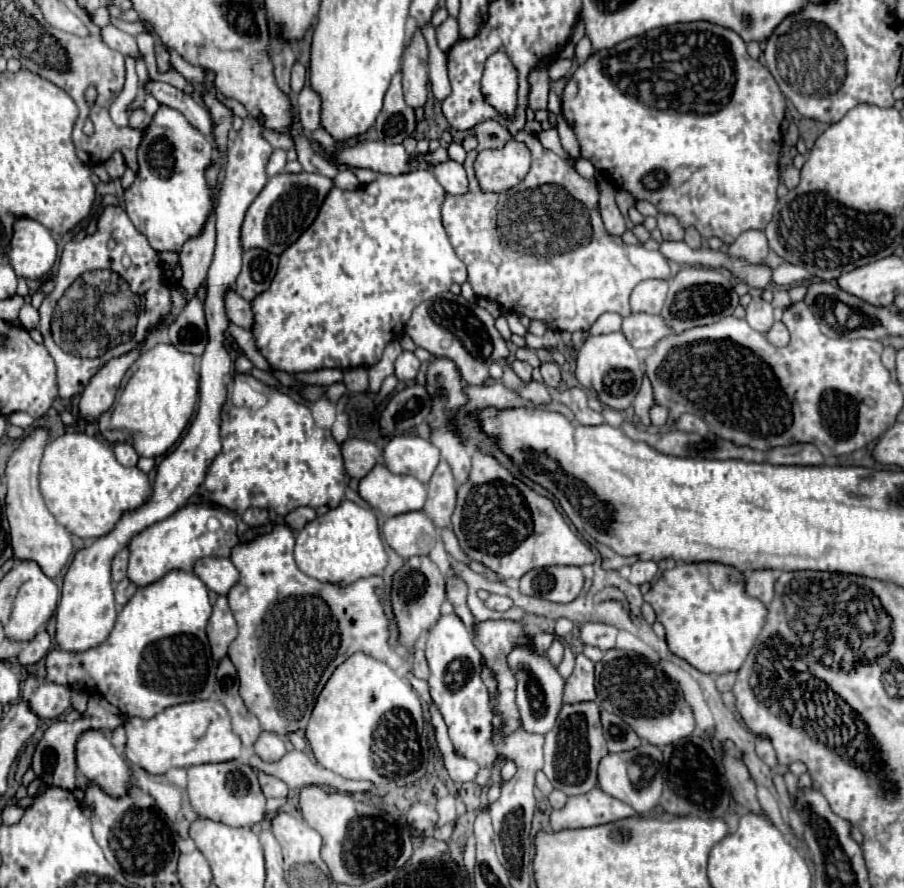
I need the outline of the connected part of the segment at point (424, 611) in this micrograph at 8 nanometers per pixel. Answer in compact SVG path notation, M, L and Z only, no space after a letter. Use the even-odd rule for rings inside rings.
M410 557L394 575L392 609L400 629L400 643L412 647L422 631L428 631L440 617L440 607L446 601L446 581L438 565L430 557Z

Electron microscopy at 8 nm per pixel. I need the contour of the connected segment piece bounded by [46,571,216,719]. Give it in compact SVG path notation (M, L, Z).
M170 571L156 583L134 593L134 597L118 613L116 625L102 645L82 653L66 653L60 649L50 651L46 655L46 677L54 683L70 685L72 689L82 689L90 693L96 691L104 695L114 707L120 709L126 719L150 719L170 705L210 699L216 683L216 667L206 637L206 623L210 615L212 603L208 587L202 583L202 579L198 579L194 573Z

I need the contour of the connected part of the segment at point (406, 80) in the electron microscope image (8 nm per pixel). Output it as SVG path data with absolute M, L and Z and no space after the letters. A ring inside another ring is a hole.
M414 29L402 57L402 87L404 99L410 107L422 107L426 103L428 83L428 49L420 29Z

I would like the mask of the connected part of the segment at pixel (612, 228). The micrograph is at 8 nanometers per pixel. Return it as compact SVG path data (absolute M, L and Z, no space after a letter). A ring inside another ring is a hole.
M600 183L602 193L600 193L600 213L602 213L602 221L606 225L606 231L610 235L622 235L626 231L626 223L624 223L624 215L620 213L620 209L614 203L614 189L606 183Z

